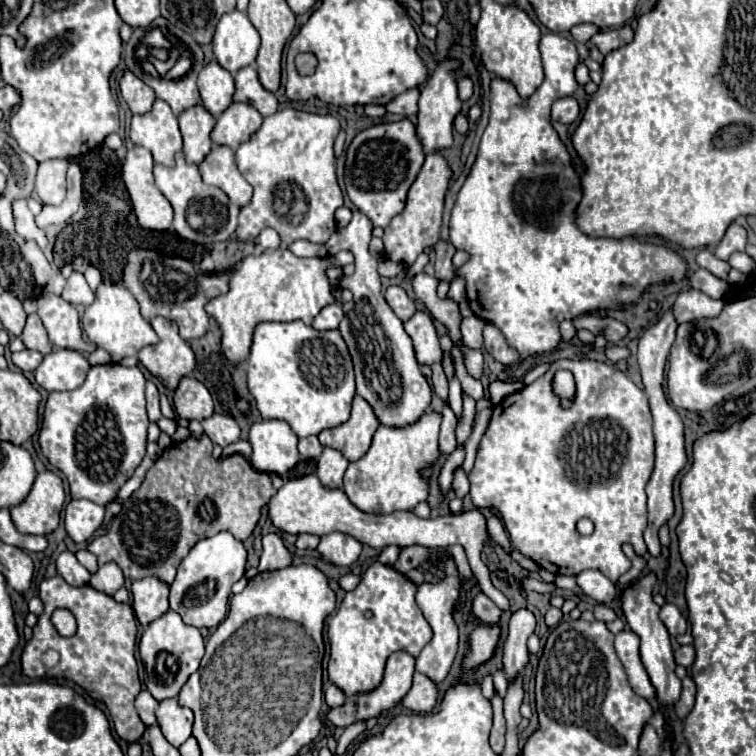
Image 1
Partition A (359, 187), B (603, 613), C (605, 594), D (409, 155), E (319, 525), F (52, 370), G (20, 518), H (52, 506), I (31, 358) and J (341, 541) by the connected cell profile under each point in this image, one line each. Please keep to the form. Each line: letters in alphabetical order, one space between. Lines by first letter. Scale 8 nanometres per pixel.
A D
B
C
E
F
G H
I
J

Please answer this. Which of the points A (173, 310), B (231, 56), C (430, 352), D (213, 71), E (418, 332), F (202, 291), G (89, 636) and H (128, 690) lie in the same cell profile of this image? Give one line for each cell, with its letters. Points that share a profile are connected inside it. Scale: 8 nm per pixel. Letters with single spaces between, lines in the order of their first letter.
A F
B
C E
D
G H

